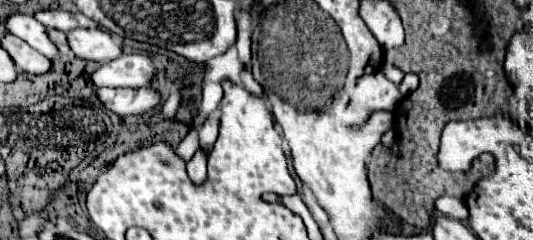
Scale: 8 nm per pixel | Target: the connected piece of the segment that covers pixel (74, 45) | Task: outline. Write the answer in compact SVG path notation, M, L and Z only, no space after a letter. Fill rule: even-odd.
M74 29L68 33L70 49L76 57L106 63L122 55L122 43L104 29Z

